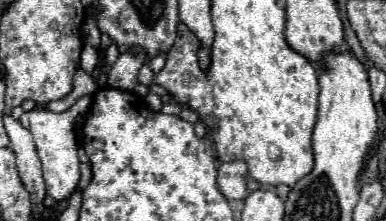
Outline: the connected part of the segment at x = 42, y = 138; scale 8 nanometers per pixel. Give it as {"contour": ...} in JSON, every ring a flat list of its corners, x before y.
{"contour":[[82,96,80,100,76,100,76,104,62,114,54,114,50,110,30,110,24,112,20,118,20,124,32,132,34,142,36,142,36,152,38,158,42,162,42,172,44,172,44,182,46,182,46,192,48,196,52,196,56,202,68,200,72,196,72,192,78,188,80,182,80,162,78,162,78,146,76,146,76,138,74,138,74,122,76,116,84,114,90,108,92,98,90,96]]}

